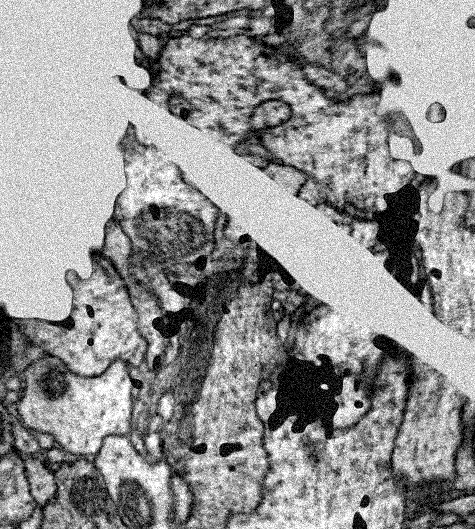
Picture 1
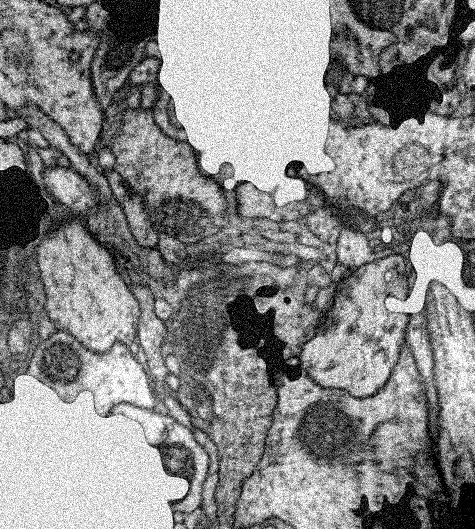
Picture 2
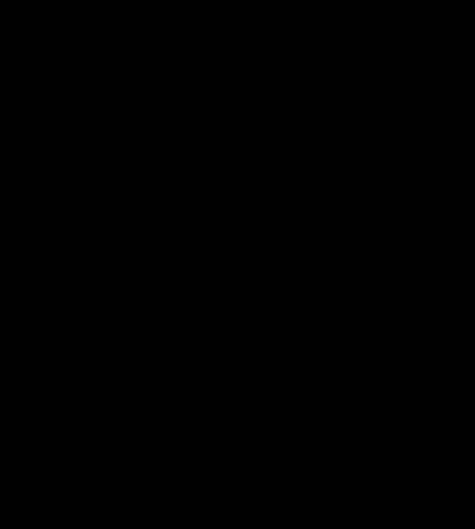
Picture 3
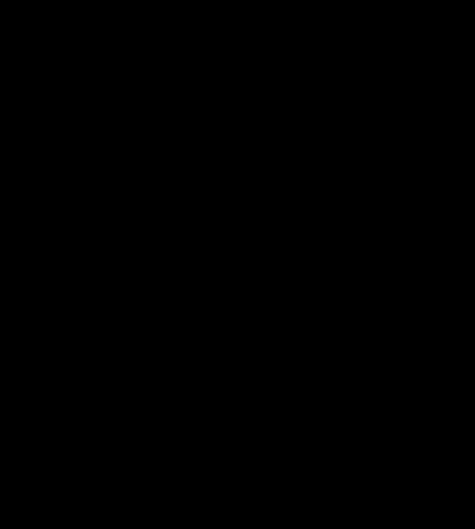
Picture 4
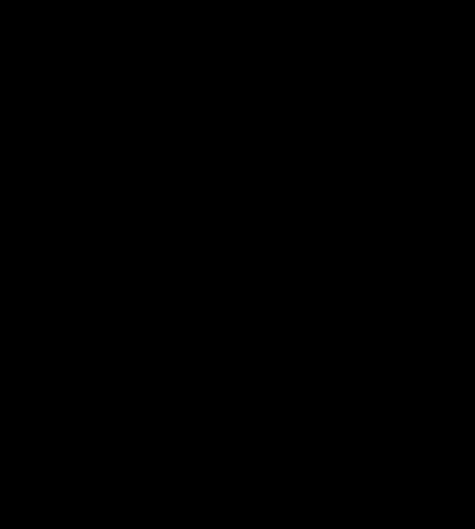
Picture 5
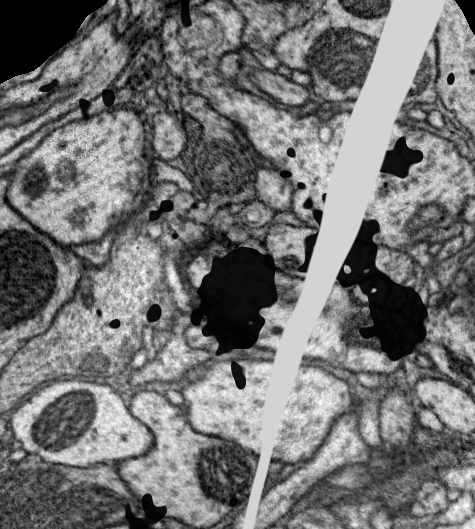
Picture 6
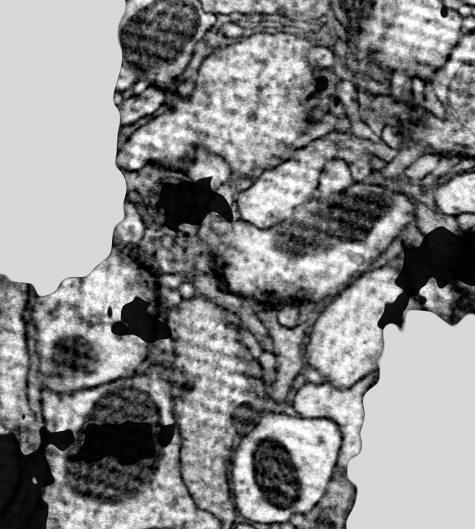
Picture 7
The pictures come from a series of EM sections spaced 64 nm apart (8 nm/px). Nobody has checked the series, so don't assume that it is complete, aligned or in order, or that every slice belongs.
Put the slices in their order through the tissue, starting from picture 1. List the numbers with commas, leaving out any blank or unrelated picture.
1, 2, 6, 7

